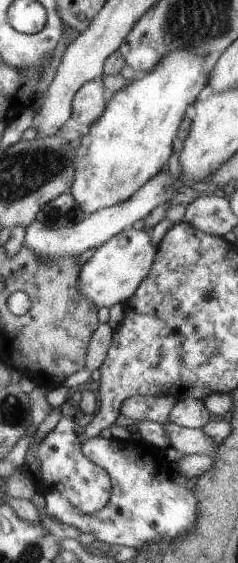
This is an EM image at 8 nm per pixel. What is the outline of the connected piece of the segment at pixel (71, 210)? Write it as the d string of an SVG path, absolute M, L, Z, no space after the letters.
M64 191L51 201L44 203L35 214L35 219L49 229L63 229L80 222L85 213L68 191Z

